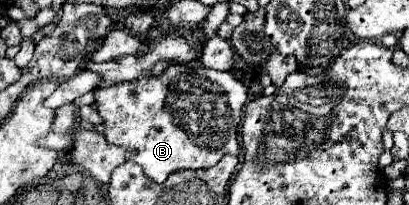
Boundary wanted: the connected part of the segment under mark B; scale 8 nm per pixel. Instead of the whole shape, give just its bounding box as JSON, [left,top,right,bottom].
[95,65,247,183]

